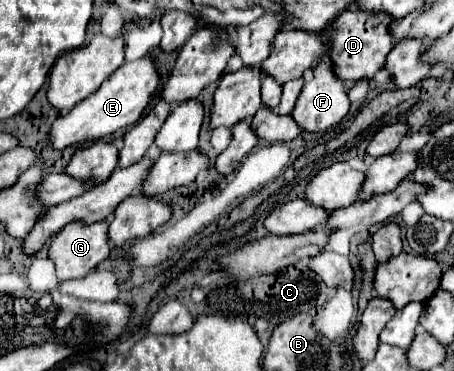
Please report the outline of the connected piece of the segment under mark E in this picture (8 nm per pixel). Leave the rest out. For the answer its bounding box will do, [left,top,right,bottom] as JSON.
[48,57,160,151]

